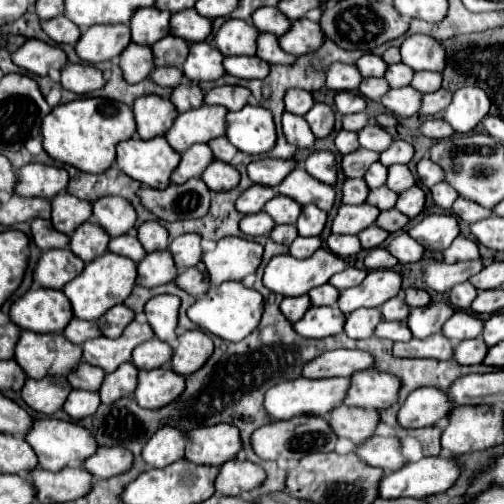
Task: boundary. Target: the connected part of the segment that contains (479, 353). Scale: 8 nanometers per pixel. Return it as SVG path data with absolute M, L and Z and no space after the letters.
M481 337L477 339L469 339L469 341L461 341L455 351L453 351L453 359L461 365L475 365L475 363L481 363L485 353L487 353L487 345L483 343Z

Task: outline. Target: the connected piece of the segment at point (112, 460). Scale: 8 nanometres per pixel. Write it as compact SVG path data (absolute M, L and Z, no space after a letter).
M99 447L81 467L89 471L95 479L109 479L127 471L133 463L133 455L123 447Z

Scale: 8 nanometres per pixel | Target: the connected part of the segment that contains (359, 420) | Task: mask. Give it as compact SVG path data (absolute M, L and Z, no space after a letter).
M339 405L329 411L327 423L333 427L337 437L351 439L355 445L359 445L373 435L375 425L379 423L379 413L375 409Z

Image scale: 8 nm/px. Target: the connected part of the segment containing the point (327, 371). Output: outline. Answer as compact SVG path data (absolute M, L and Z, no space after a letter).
M335 349L325 351L317 359L311 359L301 369L303 377L323 379L323 377L349 377L355 371L373 365L373 357L361 349Z

